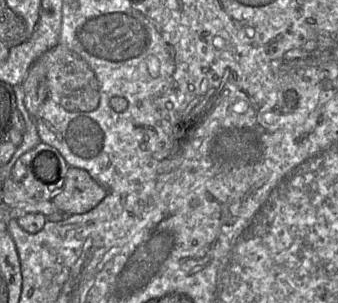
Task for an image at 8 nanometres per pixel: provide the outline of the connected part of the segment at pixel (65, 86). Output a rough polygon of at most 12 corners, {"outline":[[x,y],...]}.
{"outline":[[57,44],[39,58],[47,98],[92,111],[99,84],[89,65]]}

